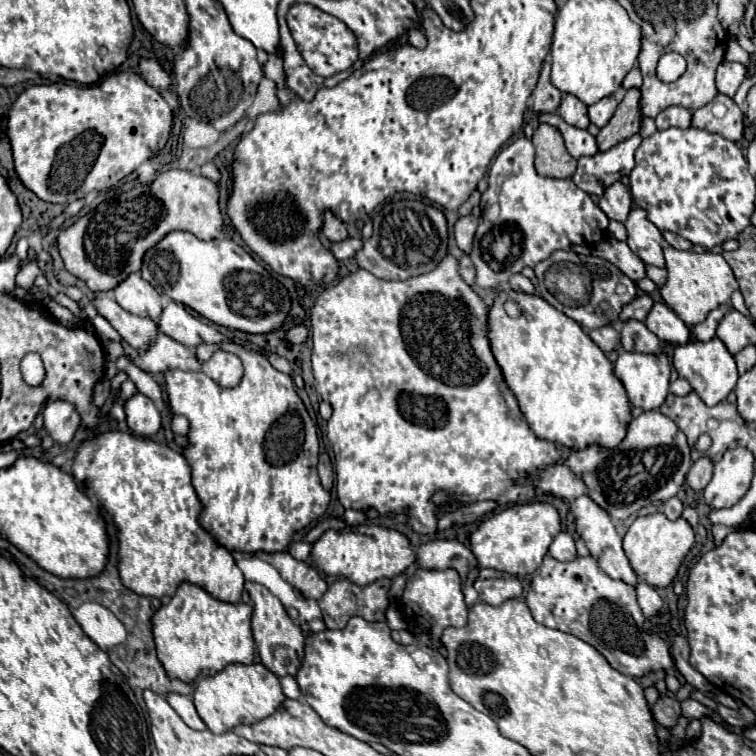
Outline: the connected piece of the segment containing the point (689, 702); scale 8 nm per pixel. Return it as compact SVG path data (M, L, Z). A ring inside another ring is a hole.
M690 697L686 701L682 701L680 707L682 707L682 715L688 719L688 723L692 723L694 719L700 719L704 715L712 715L712 711L708 707L704 707L702 703L698 703L698 701L690 699Z

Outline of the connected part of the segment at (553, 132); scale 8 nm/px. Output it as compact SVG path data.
M542 123L532 135L532 143L536 149L538 175L554 179L572 177L576 171L576 159L566 151L558 129Z

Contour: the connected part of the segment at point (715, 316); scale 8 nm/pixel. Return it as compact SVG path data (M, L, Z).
M720 305L718 309L710 311L708 317L706 317L702 323L694 325L694 327L692 327L694 339L696 339L696 341L710 341L710 339L714 337L714 333L716 333L716 325L720 323L720 319L724 317L724 313L726 313L728 309L730 309L730 305Z

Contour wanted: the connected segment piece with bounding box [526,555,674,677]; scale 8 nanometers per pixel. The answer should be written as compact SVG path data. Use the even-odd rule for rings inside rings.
M546 555L526 593L526 603L536 623L576 635L578 639L590 643L616 671L624 675L642 677L650 671L670 669L674 665L668 643L656 633L648 635L642 631L644 615L636 601L634 587L624 581L610 579L590 555L576 557L568 563Z

